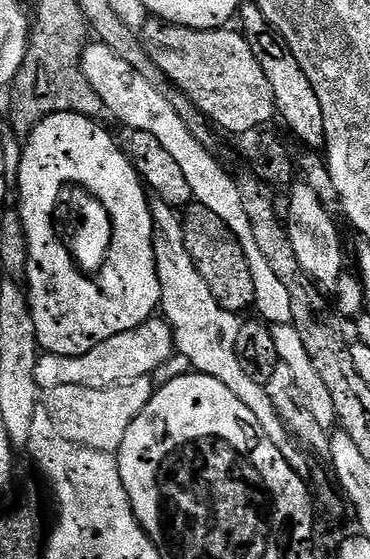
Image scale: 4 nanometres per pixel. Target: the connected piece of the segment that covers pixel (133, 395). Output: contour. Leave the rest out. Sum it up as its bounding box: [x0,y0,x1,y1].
[44,377,156,454]

